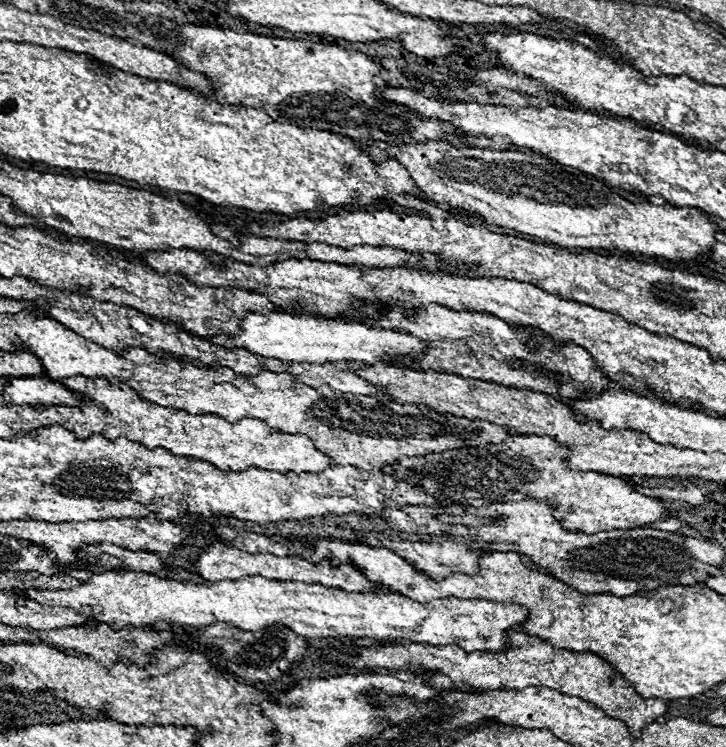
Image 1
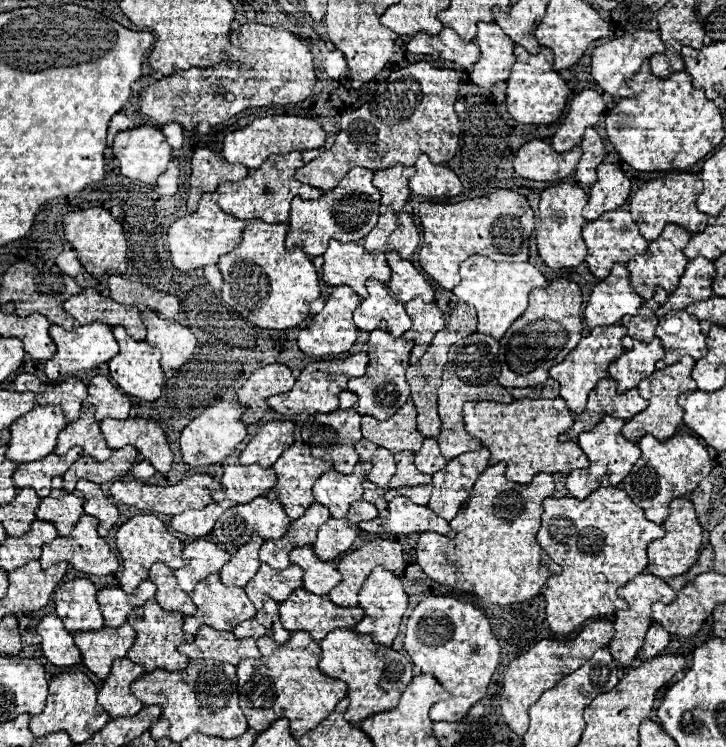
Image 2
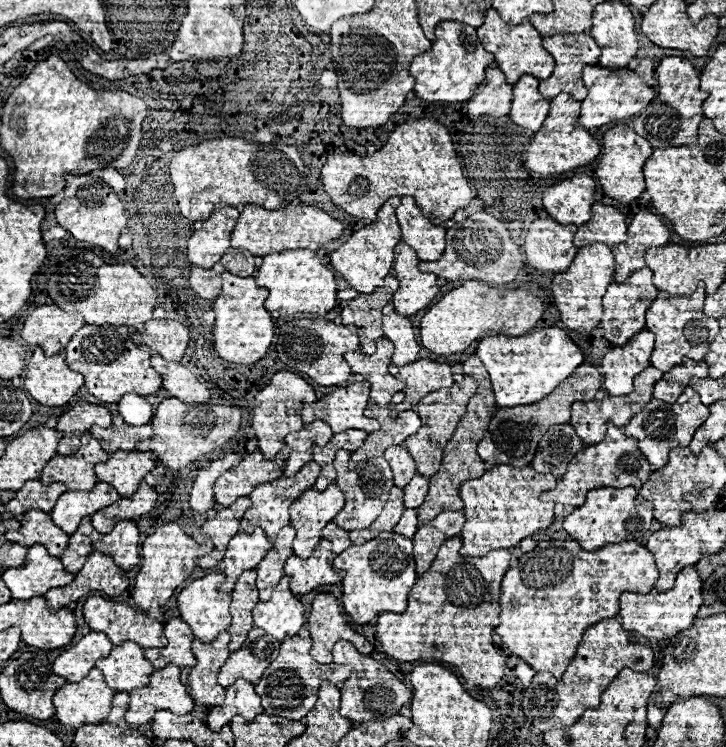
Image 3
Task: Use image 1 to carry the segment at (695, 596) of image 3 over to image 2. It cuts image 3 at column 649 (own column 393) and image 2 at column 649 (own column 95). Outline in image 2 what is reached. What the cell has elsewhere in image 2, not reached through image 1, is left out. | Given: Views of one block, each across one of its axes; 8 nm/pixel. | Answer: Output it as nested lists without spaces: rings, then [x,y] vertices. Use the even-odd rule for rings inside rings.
[[[640,574],[634,580],[630,580],[626,586],[618,588],[618,596],[628,602],[628,610],[618,610],[614,614],[614,638],[608,644],[608,650],[614,656],[614,660],[618,660],[620,664],[626,666],[636,658],[636,652],[638,652],[640,644],[644,642],[646,630],[652,624],[652,618],[650,618],[652,604],[654,602],[670,604],[676,598],[676,592],[664,580],[660,580],[660,578],[652,576],[652,574]]]

